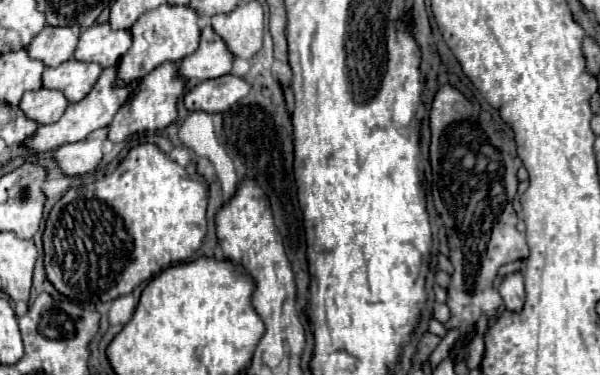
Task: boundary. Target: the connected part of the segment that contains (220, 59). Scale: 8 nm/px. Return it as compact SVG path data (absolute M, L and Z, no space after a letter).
M205 25L201 29L199 49L177 63L177 75L189 83L201 83L207 79L217 79L227 75L233 65L233 55L229 53L223 39Z

